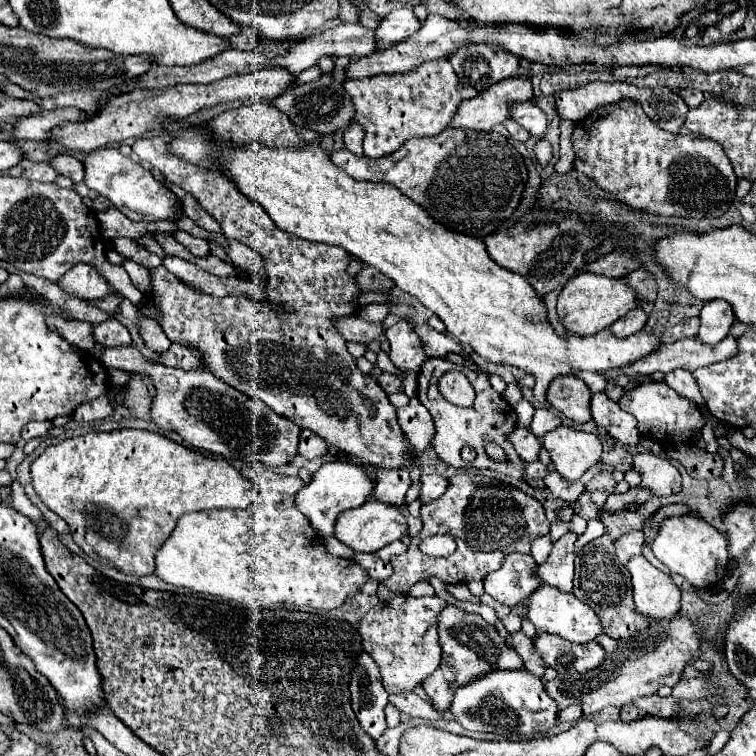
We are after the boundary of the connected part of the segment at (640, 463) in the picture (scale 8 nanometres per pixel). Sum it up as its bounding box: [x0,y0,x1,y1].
[633,453,681,497]

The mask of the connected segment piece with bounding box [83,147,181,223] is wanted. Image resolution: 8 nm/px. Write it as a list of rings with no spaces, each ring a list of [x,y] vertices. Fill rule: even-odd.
[[[99,149],[89,153],[83,159],[85,165],[85,183],[89,189],[107,197],[113,205],[117,205],[124,215],[137,222],[173,221],[177,213],[181,213],[181,201],[175,193],[161,185],[155,175],[143,169],[139,163],[121,155],[117,149]]]

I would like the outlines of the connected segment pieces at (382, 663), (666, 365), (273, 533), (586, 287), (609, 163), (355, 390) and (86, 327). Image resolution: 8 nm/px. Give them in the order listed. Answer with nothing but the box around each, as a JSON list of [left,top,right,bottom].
[[359,597,447,695],[601,337,737,383],[155,465,367,617],[557,273,637,337],[571,99,737,219],[133,137,419,469],[47,316,95,353]]

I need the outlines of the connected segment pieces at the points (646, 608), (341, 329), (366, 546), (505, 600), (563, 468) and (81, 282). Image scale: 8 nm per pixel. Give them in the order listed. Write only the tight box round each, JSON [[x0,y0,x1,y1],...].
[[627,555,681,621],[335,316,383,343],[333,499,407,553],[483,553,541,607],[543,425,601,481],[59,263,115,299]]

